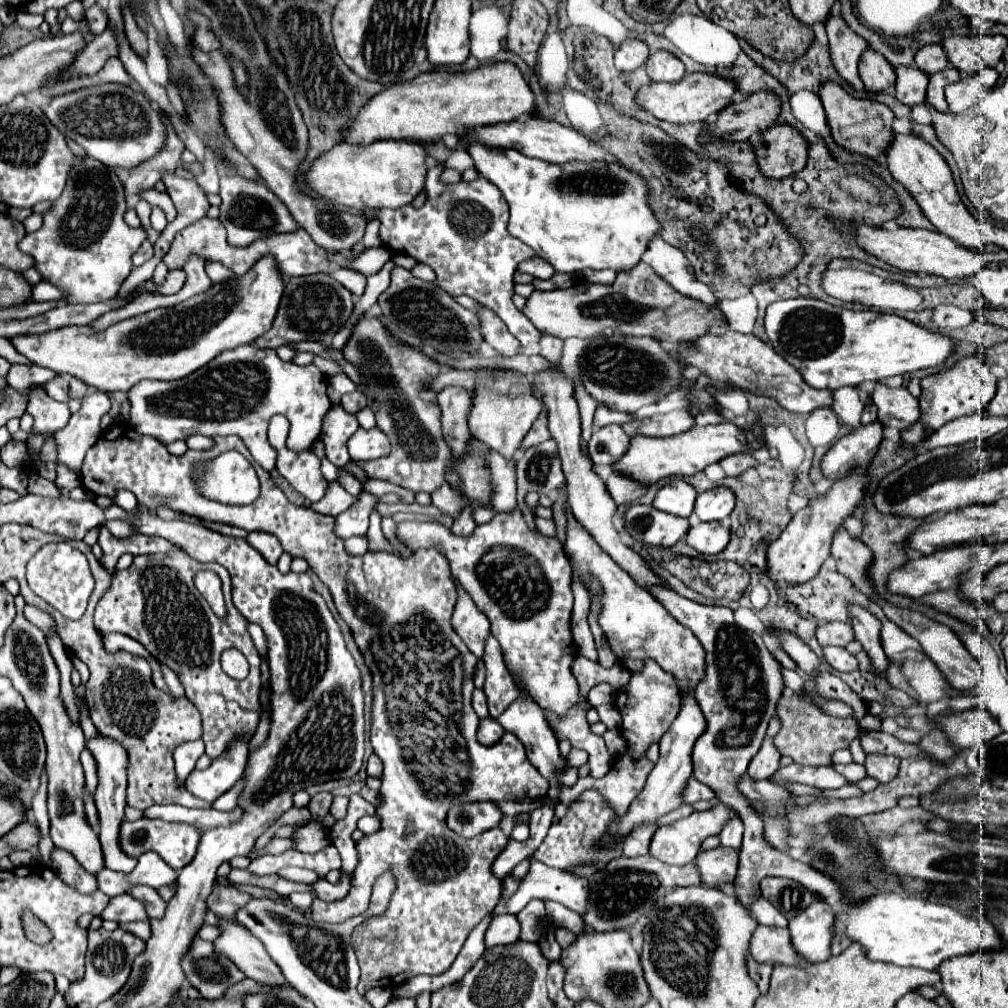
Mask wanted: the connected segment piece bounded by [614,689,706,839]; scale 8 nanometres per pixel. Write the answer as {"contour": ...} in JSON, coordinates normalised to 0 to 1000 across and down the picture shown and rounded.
{"contour":[[[677,686],[677,699],[675,699],[675,707],[669,713],[669,717],[665,719],[665,723],[655,731],[655,753],[649,759],[649,763],[643,769],[643,775],[639,779],[639,783],[635,785],[635,789],[629,793],[629,797],[625,799],[625,805],[617,811],[613,811],[613,816],[609,816],[609,828],[615,828],[617,832],[633,818],[639,814],[651,814],[657,809],[669,805],[671,801],[677,799],[677,781],[681,781],[681,773],[687,771],[687,741],[690,737],[690,733],[700,725],[700,713],[696,703],[692,701],[692,695],[688,691],[688,686]]]}

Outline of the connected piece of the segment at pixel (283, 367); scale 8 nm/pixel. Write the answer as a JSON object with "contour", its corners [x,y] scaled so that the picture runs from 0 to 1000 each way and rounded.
{"contour":[[[240,342],[220,348],[204,364],[192,368],[177,380],[141,378],[127,390],[129,424],[139,432],[149,432],[161,439],[185,436],[185,432],[236,432],[254,459],[270,467],[274,463],[274,445],[266,439],[264,426],[270,412],[278,410],[288,418],[284,443],[290,447],[308,445],[319,428],[319,416],[327,406],[323,392],[323,374],[313,362],[296,364],[280,358],[272,346],[254,346]]]}

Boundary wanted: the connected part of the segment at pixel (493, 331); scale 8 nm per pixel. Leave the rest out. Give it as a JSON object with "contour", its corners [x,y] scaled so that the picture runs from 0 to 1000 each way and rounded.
{"contour":[[[474,305],[472,313],[476,316],[478,334],[482,336],[482,340],[488,342],[490,346],[494,346],[500,354],[512,352],[516,340],[514,340],[514,336],[510,336],[510,332],[506,332],[506,328],[498,320],[498,316],[484,305]]]}

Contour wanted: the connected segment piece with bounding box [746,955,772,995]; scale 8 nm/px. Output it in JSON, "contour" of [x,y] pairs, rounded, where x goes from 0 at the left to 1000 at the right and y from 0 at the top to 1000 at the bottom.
{"contour":[[[742,947],[740,949],[740,959],[742,959],[742,967],[748,971],[748,975],[754,981],[754,985],[760,987],[762,975],[764,975],[764,967],[766,967],[766,957],[764,955],[752,955],[752,953],[746,951],[746,947]]]}

